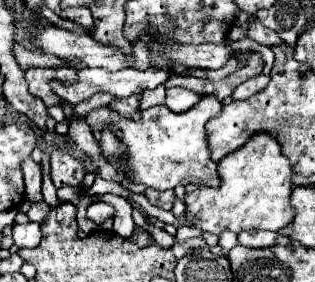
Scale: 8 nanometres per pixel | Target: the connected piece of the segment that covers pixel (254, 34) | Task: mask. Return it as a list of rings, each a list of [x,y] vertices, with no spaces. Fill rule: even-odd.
[[[254,20],[254,22],[248,24],[248,32],[246,32],[246,36],[252,38],[254,42],[258,42],[258,44],[264,44],[264,46],[270,46],[270,48],[272,48],[272,46],[280,46],[280,44],[284,44],[282,38],[280,38],[274,30],[262,26],[258,20]]]

